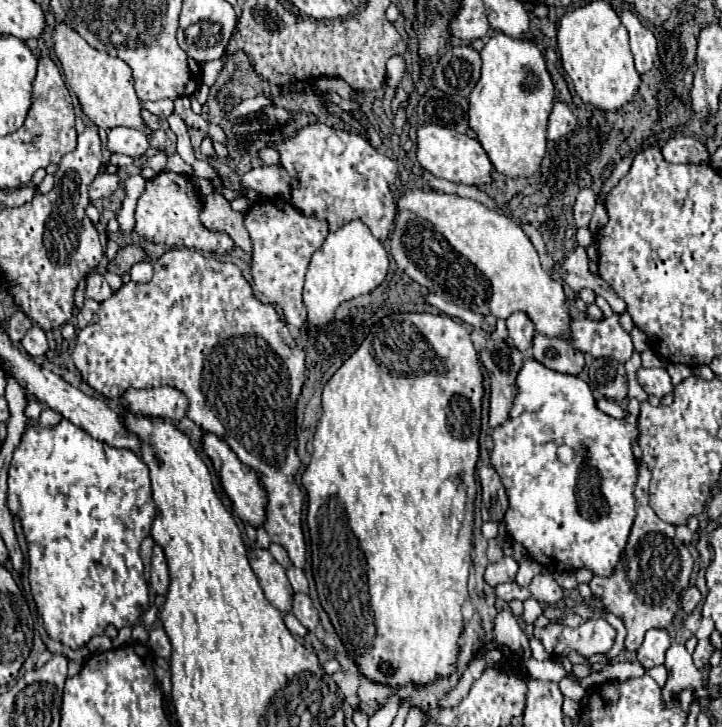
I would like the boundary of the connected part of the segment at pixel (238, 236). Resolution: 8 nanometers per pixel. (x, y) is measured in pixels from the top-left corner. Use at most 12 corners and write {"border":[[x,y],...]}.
{"border":[[192,177],[204,199],[200,223],[250,253],[244,215],[222,195],[222,177]]}

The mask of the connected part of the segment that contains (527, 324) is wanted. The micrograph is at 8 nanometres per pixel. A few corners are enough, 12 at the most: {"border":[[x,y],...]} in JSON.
{"border":[[522,311],[506,319],[510,339],[518,351],[532,345],[534,323]]}

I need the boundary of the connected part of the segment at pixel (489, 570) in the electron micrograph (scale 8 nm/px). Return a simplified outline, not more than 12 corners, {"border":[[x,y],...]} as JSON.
{"border":[[502,557],[486,567],[486,583],[496,587],[516,579],[518,561]]}

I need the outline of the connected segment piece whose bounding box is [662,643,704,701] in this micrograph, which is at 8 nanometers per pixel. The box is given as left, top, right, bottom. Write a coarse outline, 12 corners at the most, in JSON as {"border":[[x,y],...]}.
{"border":[[682,643],[666,651],[668,701],[702,687],[702,675]]}

